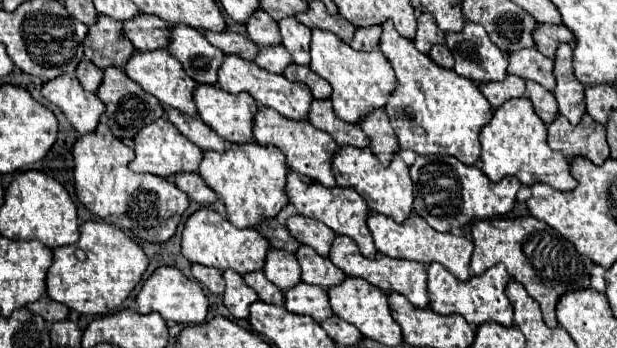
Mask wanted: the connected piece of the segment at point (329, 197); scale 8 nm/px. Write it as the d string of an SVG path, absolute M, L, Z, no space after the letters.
M289 172L287 182L285 182L285 196L289 198L289 204L295 206L297 214L315 218L315 220L327 224L329 228L333 228L335 234L345 234L345 236L353 238L365 258L373 258L377 254L377 250L373 246L373 238L365 224L365 220L369 216L369 208L367 208L365 200L355 192L355 188L341 188L341 186L325 188L313 178L307 178L307 182L305 182L301 174Z

